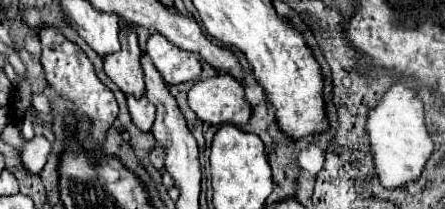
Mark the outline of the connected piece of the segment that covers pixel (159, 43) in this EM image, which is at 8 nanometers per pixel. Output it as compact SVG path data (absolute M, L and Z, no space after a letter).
M151 34L147 40L147 56L153 60L155 68L163 76L167 84L179 84L187 80L195 80L201 74L201 62L197 54L177 50L165 36Z

